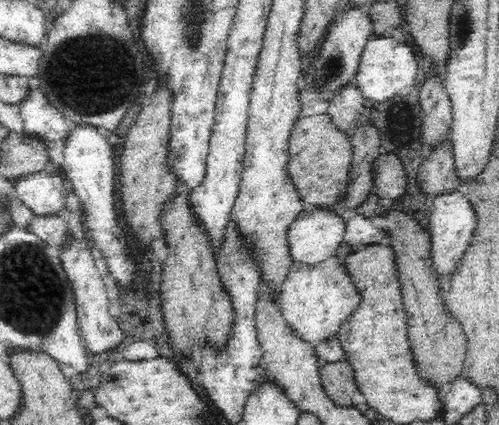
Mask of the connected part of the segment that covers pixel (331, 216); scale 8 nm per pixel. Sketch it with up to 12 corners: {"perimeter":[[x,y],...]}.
{"perimeter":[[307,206],[288,232],[291,260],[332,257],[347,223],[332,206]]}

